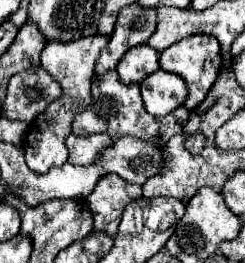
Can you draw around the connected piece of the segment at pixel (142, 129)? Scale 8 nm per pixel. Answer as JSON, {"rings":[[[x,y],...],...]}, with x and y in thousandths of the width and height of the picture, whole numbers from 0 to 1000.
{"rings":[[[437,266],[420,289],[388,297],[371,327],[371,357],[380,357],[371,395],[331,433],[314,433],[314,449],[298,456],[298,479],[290,479],[298,510],[363,517],[363,510],[429,502],[453,525],[551,517],[576,532],[633,532],[649,517],[649,555],[673,555],[698,517],[731,510],[739,479],[771,449],[771,418],[755,418],[747,403],[706,418],[706,433],[665,441],[665,456],[649,456],[641,441],[616,441],[584,403],[567,319],[494,319],[469,266]]]}

